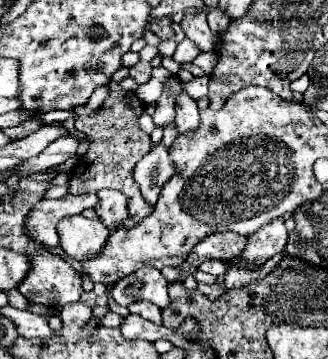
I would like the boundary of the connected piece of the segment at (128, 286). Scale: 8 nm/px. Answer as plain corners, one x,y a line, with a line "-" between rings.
139,268
131,276
119,280
111,292
113,300
121,306
139,302
139,300
149,300
159,308
165,308
169,304
169,294
167,294
167,280
161,276
159,270
155,268

